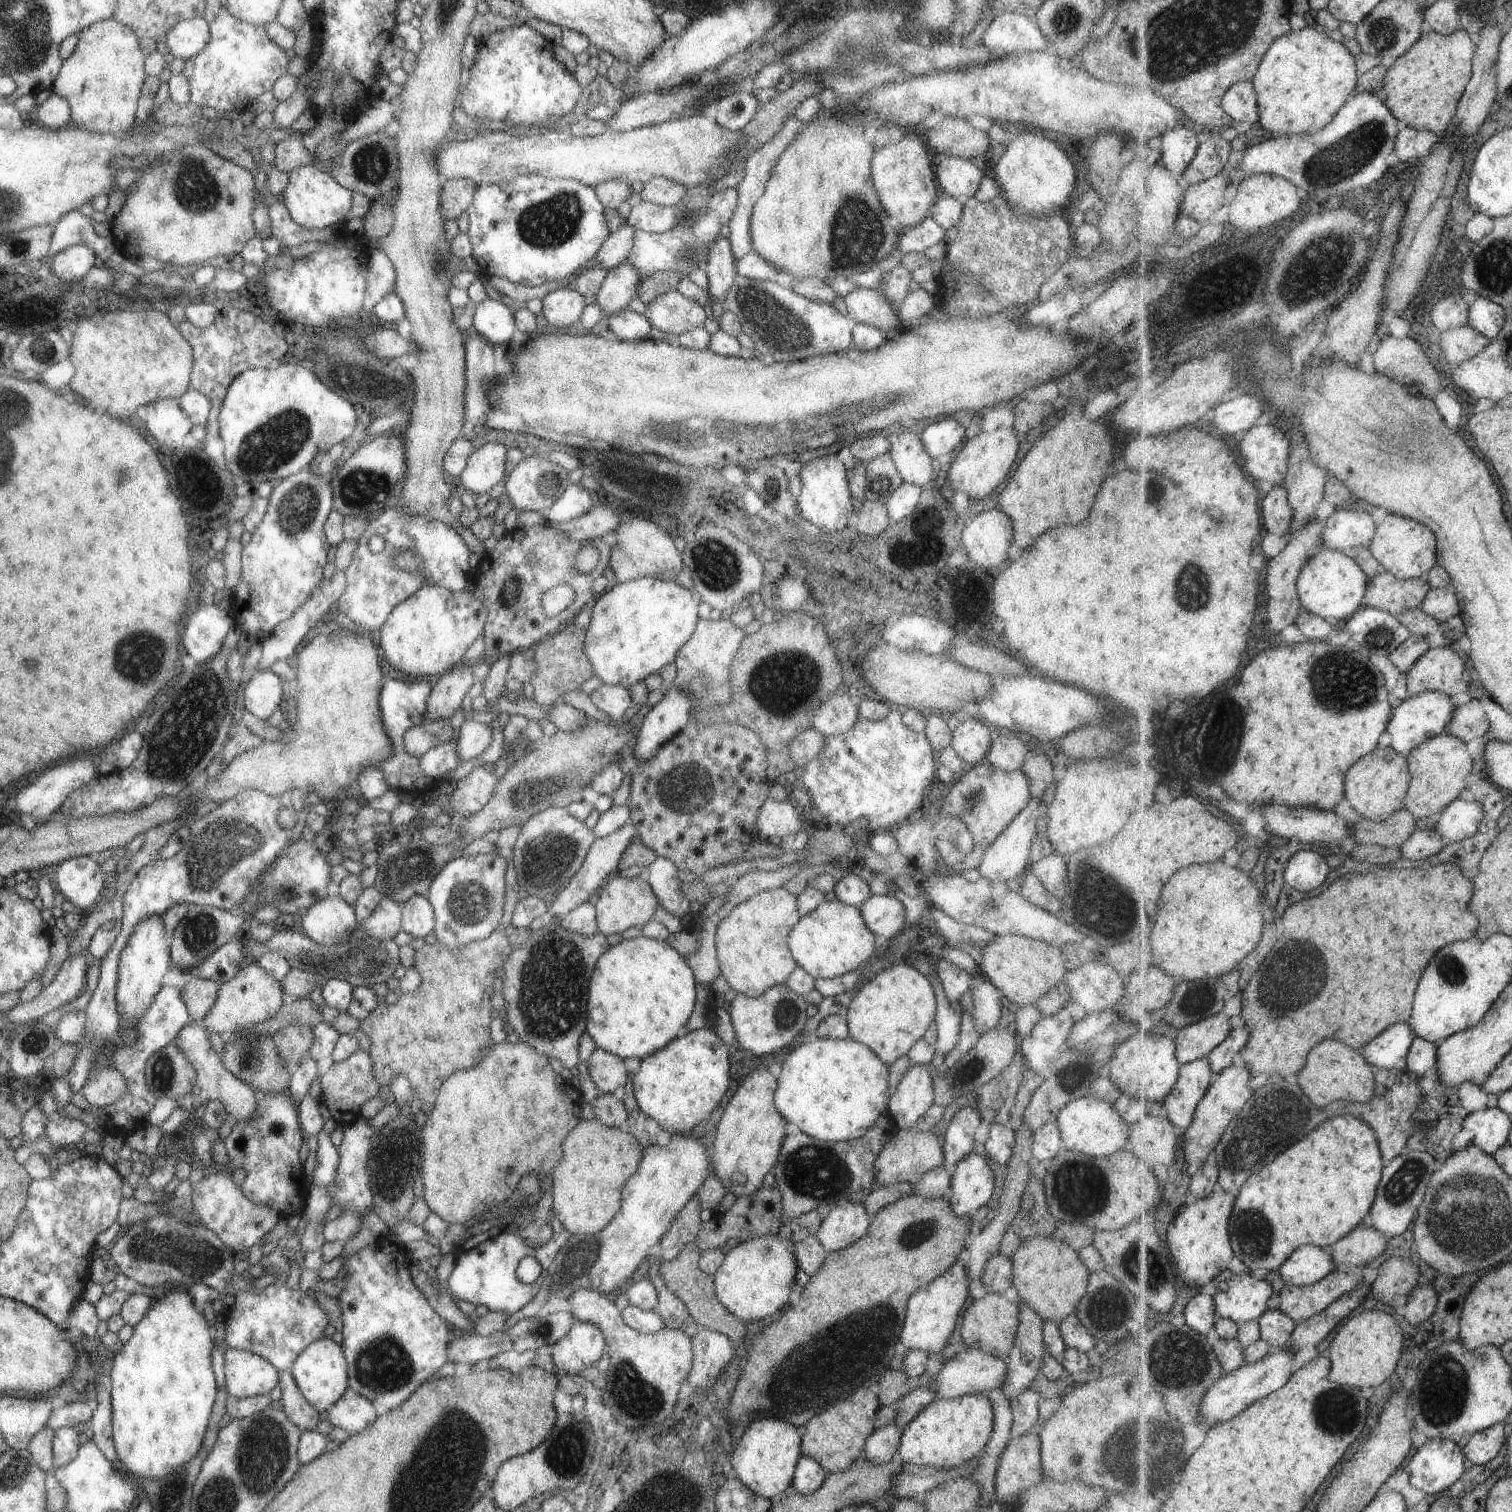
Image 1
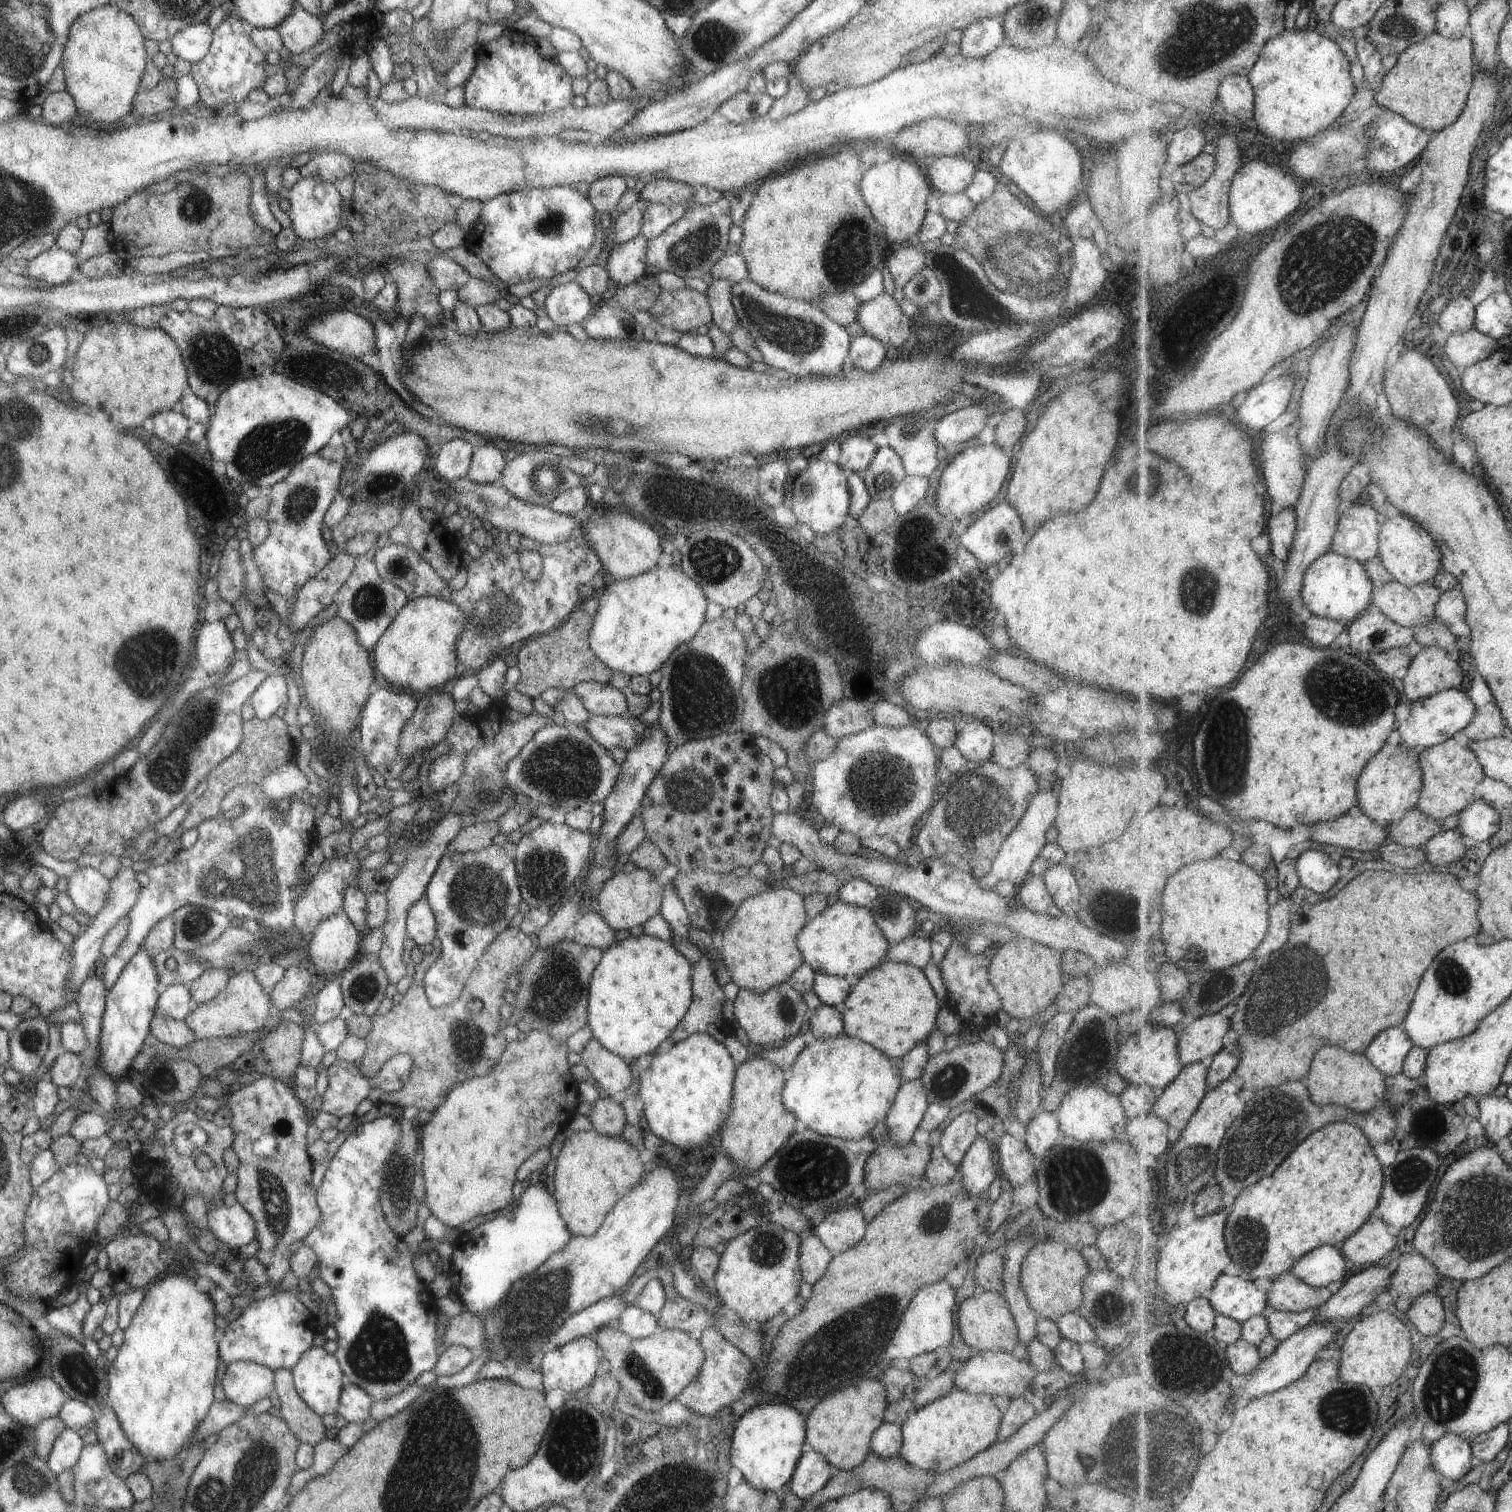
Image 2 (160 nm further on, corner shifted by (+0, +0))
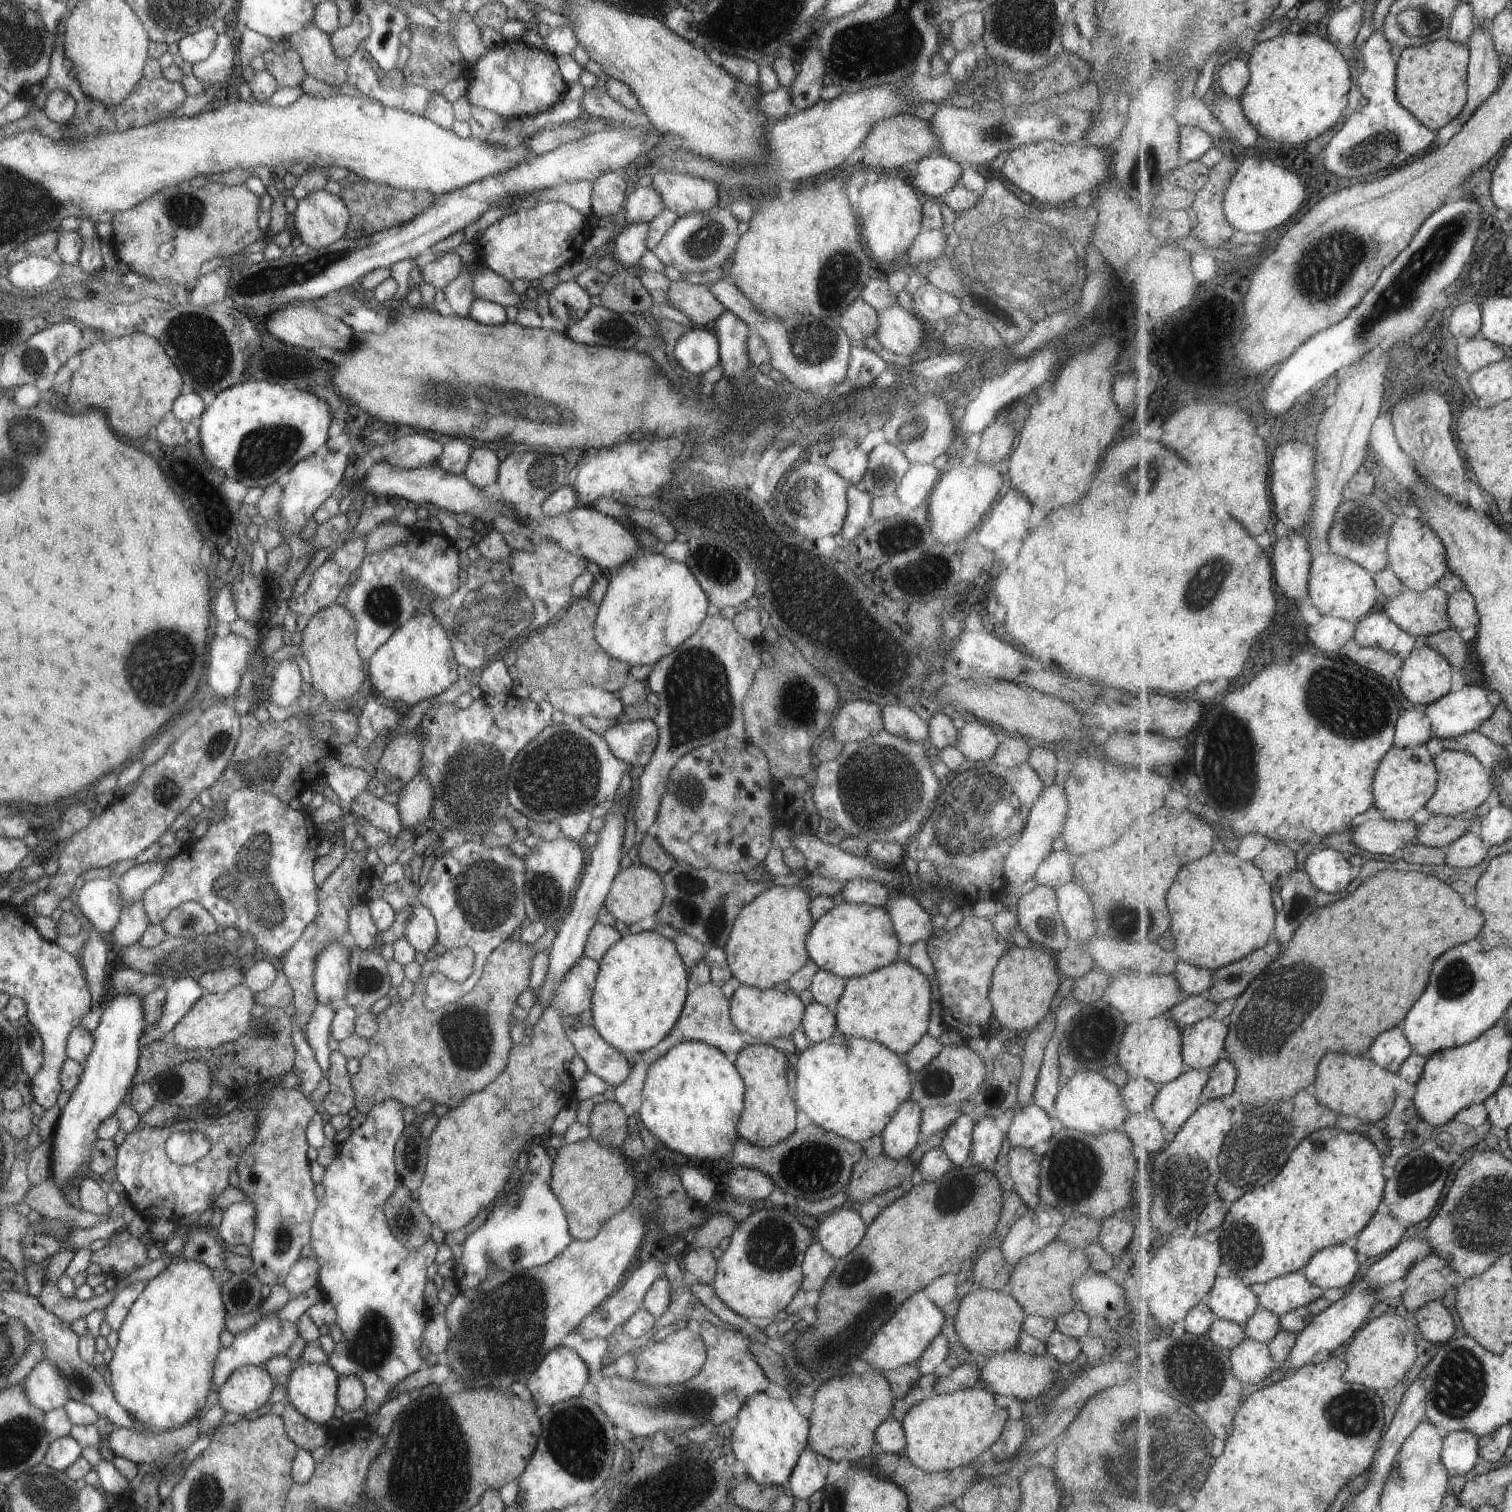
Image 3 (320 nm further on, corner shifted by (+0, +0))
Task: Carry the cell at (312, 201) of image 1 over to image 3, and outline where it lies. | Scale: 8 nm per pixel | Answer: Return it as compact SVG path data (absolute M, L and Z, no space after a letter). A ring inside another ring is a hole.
M332 187L319 189L305 195L296 201L293 209L293 225L295 240L303 243L309 249L320 249L329 246L339 240L345 234L346 224L348 223L348 210L343 201L334 194Z

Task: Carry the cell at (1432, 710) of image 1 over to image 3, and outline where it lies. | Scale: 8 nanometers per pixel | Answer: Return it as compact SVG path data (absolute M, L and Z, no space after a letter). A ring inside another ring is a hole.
M1464 685L1458 691L1451 691L1441 700L1438 700L1432 705L1428 705L1427 716L1429 716L1432 724L1432 737L1451 738L1471 731L1479 731L1484 722L1490 719L1496 711L1496 706L1493 706L1489 701L1490 688L1479 685Z

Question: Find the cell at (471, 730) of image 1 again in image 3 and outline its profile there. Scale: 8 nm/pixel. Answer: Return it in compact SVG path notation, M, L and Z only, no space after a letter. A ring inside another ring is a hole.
M417 773L400 790L396 813L400 828L418 831L426 826L431 801L435 798L432 787Z

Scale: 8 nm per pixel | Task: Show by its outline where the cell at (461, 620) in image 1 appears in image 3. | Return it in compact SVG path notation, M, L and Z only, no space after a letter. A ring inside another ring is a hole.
M419 613L407 619L381 646L377 647L367 661L366 674L369 674L369 682L383 698L391 702L401 702L405 707L412 707L421 700L431 700L455 682L459 677L455 670L457 665L448 636L436 617L433 614Z

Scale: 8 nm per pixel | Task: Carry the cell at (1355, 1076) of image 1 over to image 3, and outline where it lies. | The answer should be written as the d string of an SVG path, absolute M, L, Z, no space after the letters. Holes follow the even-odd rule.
M1414 1052L1403 1063L1399 1072L1394 1073L1368 1055L1354 1057L1345 1053L1327 1053L1319 1066L1319 1078L1314 1084L1317 1089L1315 1097L1323 1106L1340 1115L1357 1117L1365 1126L1375 1124L1394 1109L1397 1097L1401 1095L1408 1099L1413 1098L1416 1084L1424 1076L1427 1059Z

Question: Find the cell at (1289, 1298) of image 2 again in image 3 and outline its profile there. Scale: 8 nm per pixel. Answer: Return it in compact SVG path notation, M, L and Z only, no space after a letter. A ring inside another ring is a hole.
M1302 1271L1291 1273L1266 1283L1259 1295L1259 1308L1283 1316L1307 1306L1325 1294L1325 1290L1315 1286Z

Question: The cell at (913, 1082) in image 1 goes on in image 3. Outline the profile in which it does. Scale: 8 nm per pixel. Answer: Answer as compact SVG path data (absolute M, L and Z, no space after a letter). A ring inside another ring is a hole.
M907 1098L893 1111L889 1122L880 1132L882 1152L889 1158L897 1160L907 1157L920 1141L920 1110L916 1102Z

